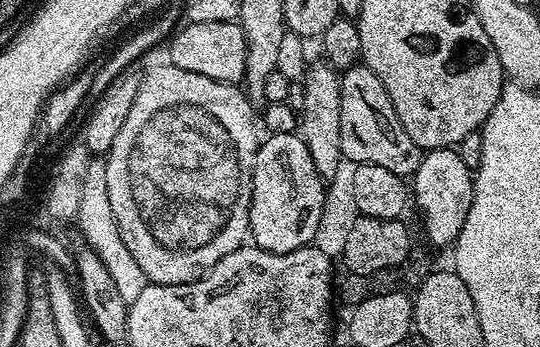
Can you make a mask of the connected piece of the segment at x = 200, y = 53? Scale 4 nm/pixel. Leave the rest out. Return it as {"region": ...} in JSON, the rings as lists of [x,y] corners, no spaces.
{"region":[[[186,22],[173,31],[168,40],[168,45],[168,62],[179,69],[187,69],[187,73],[203,73],[203,77],[211,77],[220,83],[232,83],[234,85],[240,84],[245,78],[247,41],[240,22]]]}

